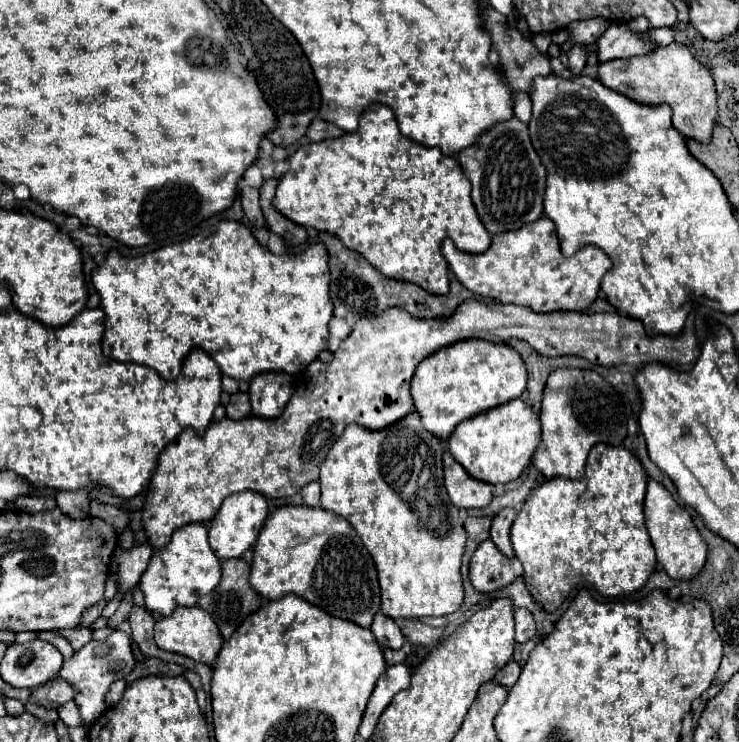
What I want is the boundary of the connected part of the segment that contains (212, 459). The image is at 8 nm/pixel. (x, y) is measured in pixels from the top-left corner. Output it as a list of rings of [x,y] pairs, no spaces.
[[[466,299],[448,319],[418,319],[404,307],[390,307],[380,315],[360,317],[350,335],[332,353],[332,361],[322,367],[320,379],[306,383],[306,395],[292,395],[280,417],[262,419],[248,415],[240,421],[224,417],[212,421],[204,435],[188,427],[168,445],[150,479],[142,511],[148,541],[154,547],[164,547],[176,529],[188,523],[210,521],[220,509],[220,503],[238,491],[250,489],[266,497],[290,497],[298,493],[306,483],[319,477],[318,463],[332,447],[332,423],[356,423],[366,429],[380,429],[408,415],[414,407],[410,379],[416,365],[448,343],[472,337],[506,343],[518,337],[546,357],[576,355],[606,367],[620,363],[638,367],[660,361],[688,371],[698,355],[698,337],[694,331],[694,323],[688,319],[678,335],[650,337],[638,319],[620,313],[534,313],[528,307],[484,303],[478,299]]]

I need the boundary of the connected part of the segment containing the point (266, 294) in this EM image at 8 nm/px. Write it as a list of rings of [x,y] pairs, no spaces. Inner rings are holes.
[[[222,219],[218,225],[216,225],[216,231],[208,237],[202,237],[202,235],[196,235],[188,241],[182,241],[182,243],[174,243],[174,245],[166,245],[166,247],[160,247],[152,253],[146,253],[146,255],[140,255],[140,257],[120,257],[120,253],[116,249],[112,249],[108,255],[106,255],[106,261],[96,267],[92,271],[92,283],[100,295],[100,307],[106,315],[104,319],[104,337],[102,337],[102,351],[106,357],[112,357],[116,361],[130,361],[130,363],[138,363],[138,365],[146,365],[150,369],[154,369],[160,377],[172,381],[178,377],[180,373],[180,367],[182,367],[182,361],[186,357],[186,353],[192,349],[192,347],[200,347],[204,349],[208,355],[212,355],[212,359],[218,363],[218,367],[222,369],[224,375],[232,377],[232,379],[252,379],[254,375],[258,373],[264,373],[264,371],[286,371],[286,373],[300,373],[304,371],[314,359],[316,355],[326,349],[326,343],[328,343],[328,321],[332,319],[332,301],[330,301],[330,267],[328,267],[328,261],[330,261],[330,253],[326,249],[324,243],[314,243],[308,251],[300,253],[300,255],[274,255],[272,251],[268,251],[266,247],[262,247],[252,231],[234,221],[234,219]]]

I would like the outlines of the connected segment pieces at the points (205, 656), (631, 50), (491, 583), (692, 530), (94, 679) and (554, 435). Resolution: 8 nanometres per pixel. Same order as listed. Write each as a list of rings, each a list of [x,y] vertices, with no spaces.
[[[176,607],[168,617],[162,617],[156,621],[154,627],[154,639],[156,645],[164,651],[186,655],[194,661],[214,665],[218,651],[222,647],[222,635],[208,611],[202,611],[200,607]]]
[[[612,23],[604,35],[596,39],[596,53],[598,53],[598,63],[618,59],[618,57],[632,57],[632,55],[646,55],[652,51],[656,43],[640,39],[640,33],[628,31],[624,23]]]
[[[484,541],[478,545],[470,559],[470,583],[478,593],[496,591],[514,581],[514,573],[510,569],[510,561],[500,555],[492,541]]]
[[[650,481],[648,489],[646,489],[646,499],[644,499],[644,517],[646,517],[646,527],[650,533],[652,545],[656,549],[658,563],[664,567],[664,571],[672,579],[694,577],[704,567],[706,543],[702,541],[700,533],[696,531],[696,527],[692,523],[692,515],[672,499],[670,491],[664,485]]]
[[[112,631],[106,639],[90,641],[82,649],[74,651],[74,655],[64,661],[58,677],[68,681],[74,687],[74,693],[76,693],[74,703],[82,711],[80,717],[84,723],[92,723],[106,711],[106,693],[108,693],[110,685],[114,681],[130,675],[134,665],[136,665],[136,659],[132,653],[130,635],[124,631]]]
[[[556,369],[548,375],[540,423],[542,423],[542,441],[532,455],[532,465],[544,477],[566,477],[582,479],[588,451],[596,443],[622,445],[628,433],[628,409],[620,393],[604,381],[596,371],[590,369]]]

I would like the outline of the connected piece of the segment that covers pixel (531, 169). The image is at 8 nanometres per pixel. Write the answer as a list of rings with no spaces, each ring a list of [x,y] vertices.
[[[518,117],[494,123],[474,145],[458,153],[458,163],[472,183],[472,201],[488,233],[496,235],[520,229],[524,223],[532,223],[542,217],[546,171],[530,143],[528,125]]]

